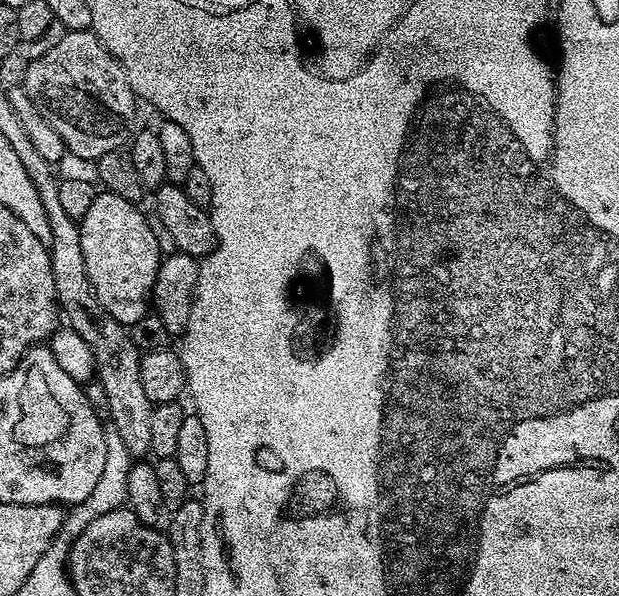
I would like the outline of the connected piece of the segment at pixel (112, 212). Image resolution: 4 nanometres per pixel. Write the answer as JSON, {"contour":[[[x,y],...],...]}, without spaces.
{"contour":[[[98,192],[95,203],[79,222],[83,243],[83,263],[87,263],[87,279],[103,303],[103,307],[120,325],[131,326],[151,309],[151,294],[155,275],[161,266],[163,254],[156,242],[155,234],[148,226],[144,212],[119,195]]]}

